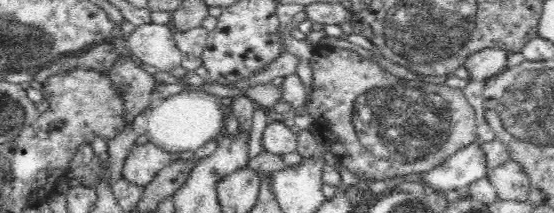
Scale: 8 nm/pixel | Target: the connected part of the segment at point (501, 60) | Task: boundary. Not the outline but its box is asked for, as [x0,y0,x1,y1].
[464,49,508,82]

